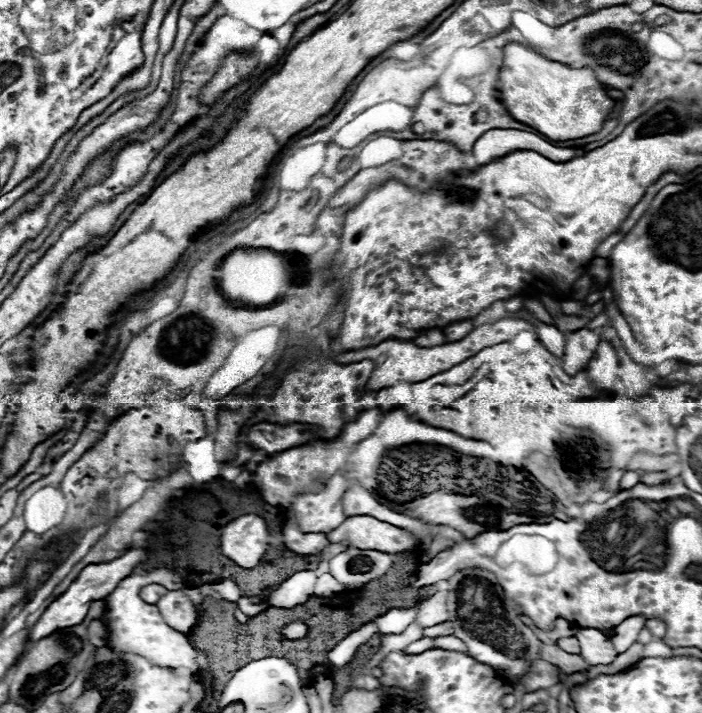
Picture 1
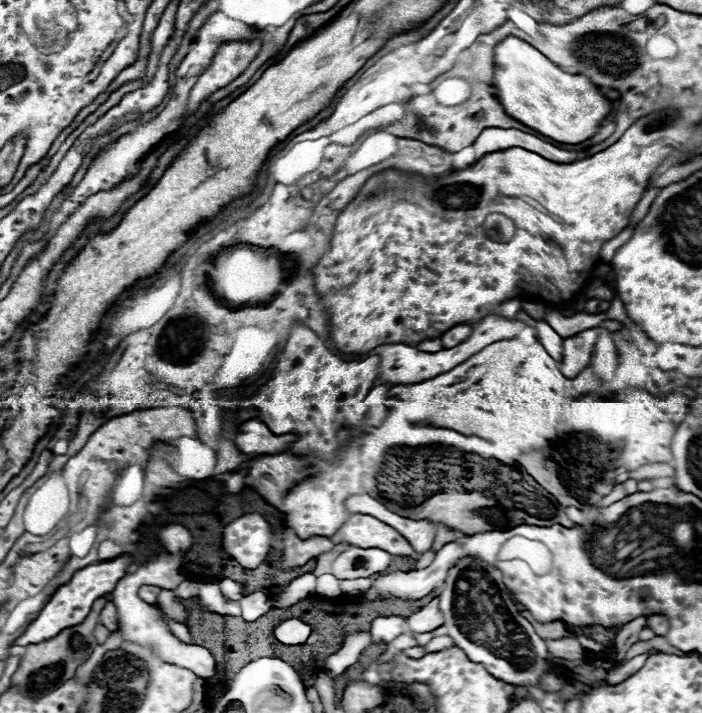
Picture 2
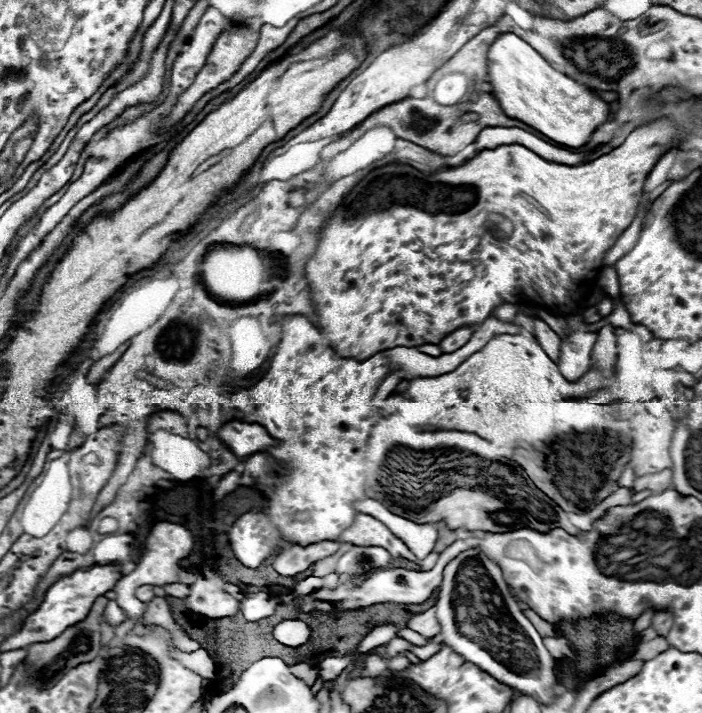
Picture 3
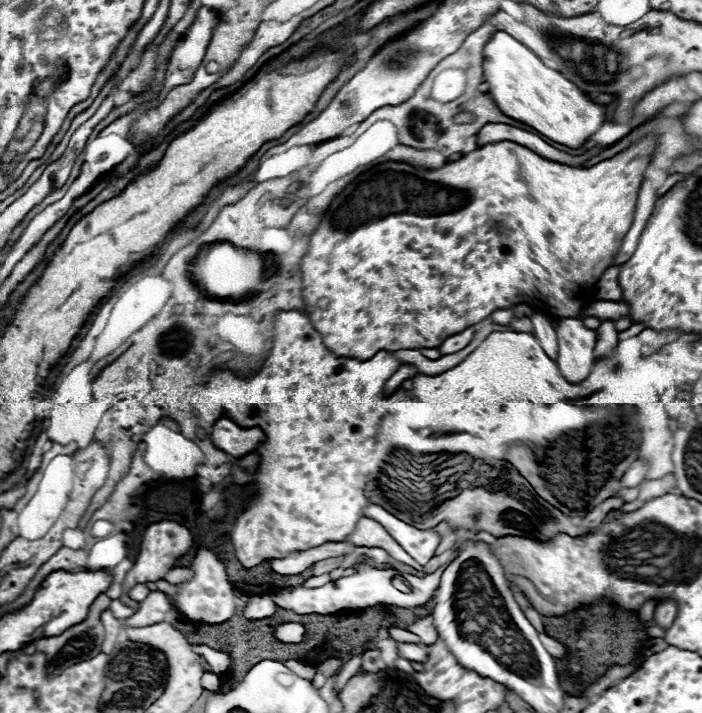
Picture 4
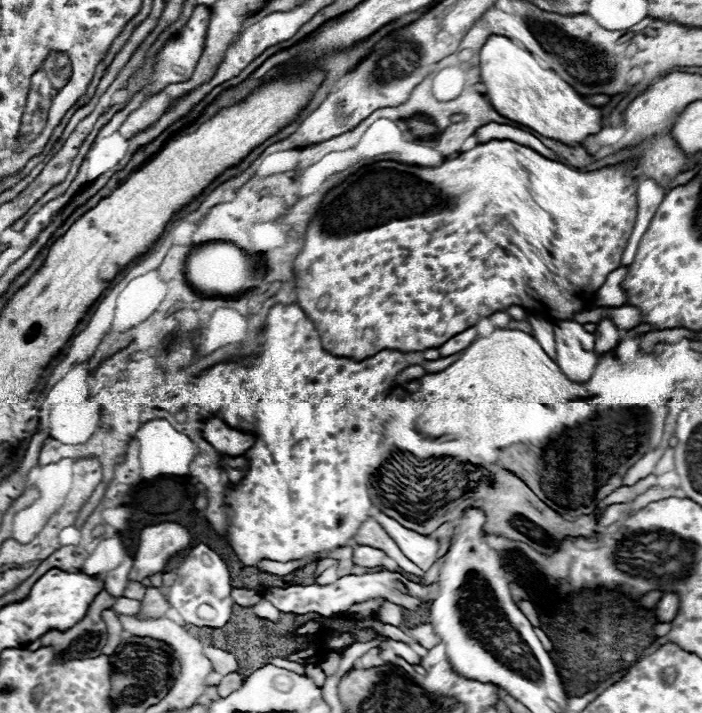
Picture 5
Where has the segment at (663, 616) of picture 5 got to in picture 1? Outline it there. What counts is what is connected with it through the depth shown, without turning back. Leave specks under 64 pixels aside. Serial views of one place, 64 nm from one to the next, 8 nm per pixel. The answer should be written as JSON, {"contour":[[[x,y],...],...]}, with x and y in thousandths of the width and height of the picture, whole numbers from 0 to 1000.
{"contour":[[[923,867],[920,881],[929,886],[932,895],[946,895],[946,889],[949,889],[949,875],[943,870],[937,870],[937,867]]]}

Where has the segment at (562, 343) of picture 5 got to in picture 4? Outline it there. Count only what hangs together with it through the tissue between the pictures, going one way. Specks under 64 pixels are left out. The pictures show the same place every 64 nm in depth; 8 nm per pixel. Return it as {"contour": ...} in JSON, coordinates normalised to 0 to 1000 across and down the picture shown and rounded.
{"contour":[[[798,446],[792,457],[795,502],[792,511],[801,527],[812,536],[835,533],[846,513],[849,466],[832,460],[823,446]]]}

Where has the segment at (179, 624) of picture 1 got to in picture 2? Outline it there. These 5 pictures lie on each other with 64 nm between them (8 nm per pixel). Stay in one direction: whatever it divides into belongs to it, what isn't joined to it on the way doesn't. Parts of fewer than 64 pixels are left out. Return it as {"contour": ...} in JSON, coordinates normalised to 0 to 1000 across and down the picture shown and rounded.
{"contour":[[[231,827],[225,836],[225,847],[228,853],[248,867],[251,872],[265,872],[265,853],[254,844],[254,836],[248,836],[242,827]]]}

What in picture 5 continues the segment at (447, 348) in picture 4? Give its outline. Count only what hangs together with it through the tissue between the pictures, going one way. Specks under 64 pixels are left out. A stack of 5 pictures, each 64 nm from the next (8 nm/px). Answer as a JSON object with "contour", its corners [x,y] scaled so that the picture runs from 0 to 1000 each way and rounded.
{"contour":[[[667,460],[650,471],[644,471],[638,480],[632,480],[624,491],[627,491],[627,499],[644,499],[644,494],[658,494],[661,488],[667,488],[675,477],[681,474],[681,466],[678,460]]]}

